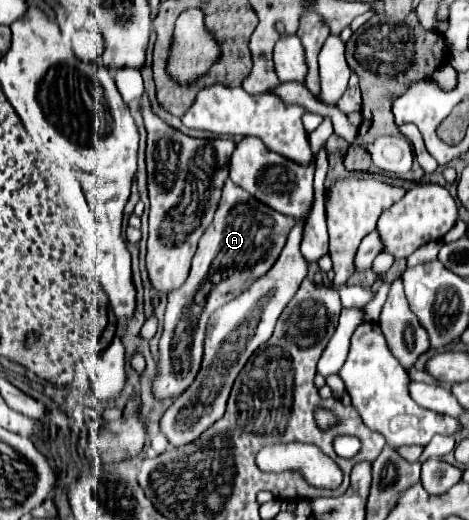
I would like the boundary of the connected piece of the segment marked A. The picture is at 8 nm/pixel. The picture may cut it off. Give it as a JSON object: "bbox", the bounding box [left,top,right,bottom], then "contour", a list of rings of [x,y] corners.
{"bbox":[154,179,294,397],"contour":[[[226,179],[214,221],[198,243],[188,279],[176,291],[168,293],[164,331],[160,337],[158,379],[154,381],[154,393],[158,397],[176,397],[194,381],[202,359],[202,341],[210,313],[238,297],[274,265],[294,225],[294,217],[270,209]]]}

